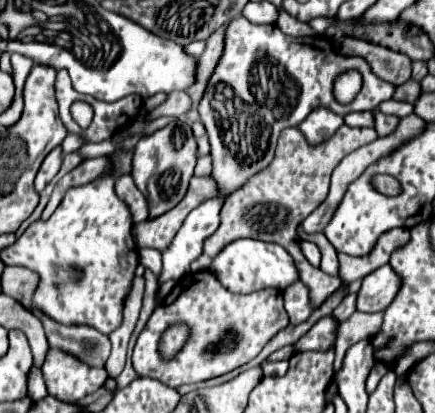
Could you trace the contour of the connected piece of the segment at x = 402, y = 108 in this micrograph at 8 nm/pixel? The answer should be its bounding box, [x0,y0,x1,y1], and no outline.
[378,99,414,119]

